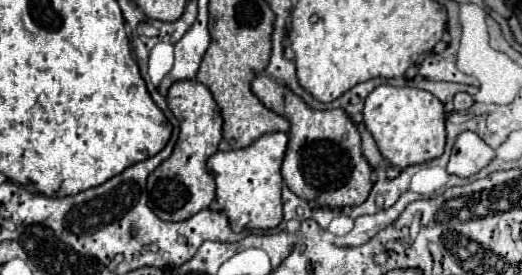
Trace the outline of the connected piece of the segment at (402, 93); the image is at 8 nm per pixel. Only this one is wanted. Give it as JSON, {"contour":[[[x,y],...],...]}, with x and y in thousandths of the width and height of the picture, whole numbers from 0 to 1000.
{"contour":[[[726,309],[699,360],[695,425],[703,469],[722,513],[726,549],[757,607],[776,615],[784,600],[814,593],[849,564],[852,505],[856,505],[852,389],[830,338],[791,316]]]}

